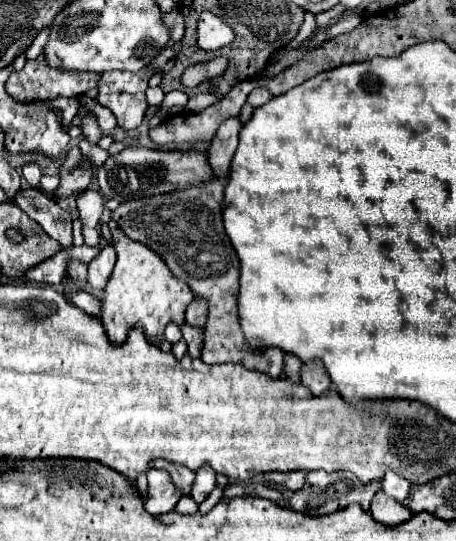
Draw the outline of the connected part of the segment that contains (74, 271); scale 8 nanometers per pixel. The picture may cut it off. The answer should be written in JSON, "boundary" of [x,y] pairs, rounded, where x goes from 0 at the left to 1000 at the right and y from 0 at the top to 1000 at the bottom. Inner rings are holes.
{"boundary":[[[149,477],[149,510],[162,525],[167,536],[180,536],[189,525],[189,484],[171,481],[171,477]]]}

